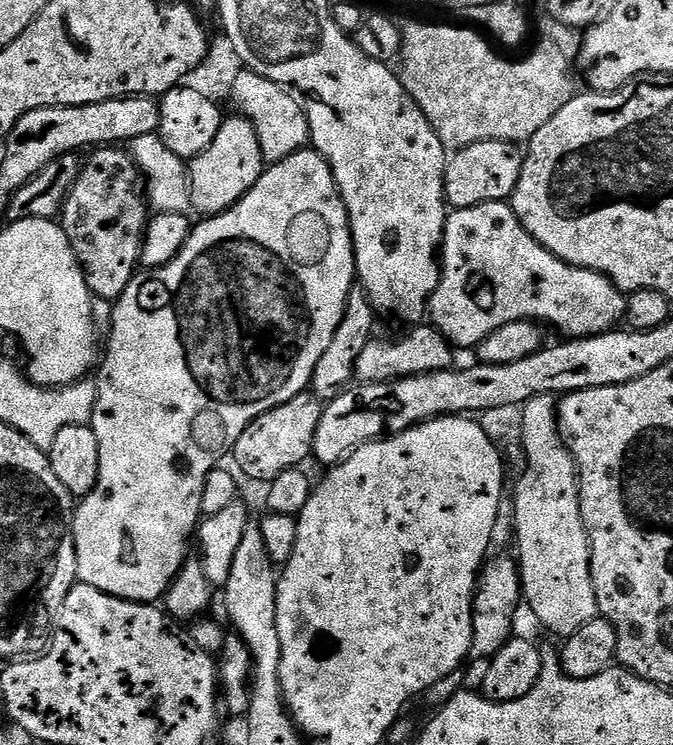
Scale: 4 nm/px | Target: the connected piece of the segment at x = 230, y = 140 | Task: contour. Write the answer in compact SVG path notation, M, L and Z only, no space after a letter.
M232 114L229 120L228 117L221 119L220 129L214 142L210 142L210 146L206 146L206 150L195 156L188 164L188 183L192 195L192 208L195 211L200 211L199 215L204 218L219 216L227 208L233 208L256 185L265 167L264 155L258 146L258 134L254 134L254 126L250 126L248 119L239 114Z

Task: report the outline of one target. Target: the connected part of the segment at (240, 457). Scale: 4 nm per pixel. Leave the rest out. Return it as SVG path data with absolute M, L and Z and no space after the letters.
M305 390L290 398L290 402L282 402L282 406L250 422L250 426L242 430L242 438L238 438L230 453L231 459L236 459L240 467L239 475L270 482L286 470L301 467L305 463L303 460L312 456L314 434L318 434L318 422L323 413L322 401L311 391Z

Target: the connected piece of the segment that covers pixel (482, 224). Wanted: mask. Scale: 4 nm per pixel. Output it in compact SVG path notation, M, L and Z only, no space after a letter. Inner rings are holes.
M486 202L457 208L445 219L440 281L428 299L426 312L429 317L432 315L431 327L444 335L449 344L457 349L475 349L498 326L519 320L534 320L549 329L557 328L564 338L600 336L613 331L619 325L616 323L625 319L626 296L600 272L576 268L550 254L518 222L511 203Z

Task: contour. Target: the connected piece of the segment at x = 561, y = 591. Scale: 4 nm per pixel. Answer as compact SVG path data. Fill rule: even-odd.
M536 396L523 405L522 424L519 439L524 446L524 456L528 465L520 474L515 491L514 507L516 520L514 527L514 547L520 551L518 563L523 588L522 600L536 620L548 632L559 638L573 636L586 622L597 619L598 609L592 567L590 566L590 546L588 535L580 513L580 482L576 463L568 452L568 447L560 440L558 427L558 404L551 396Z

